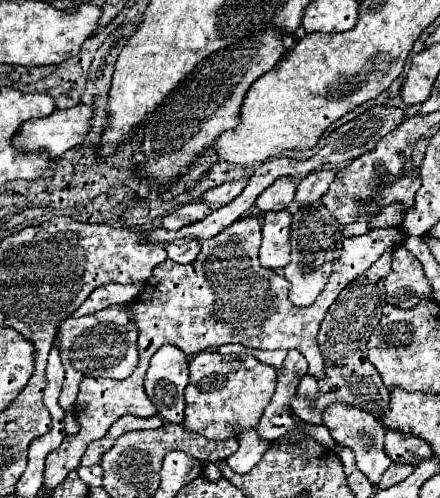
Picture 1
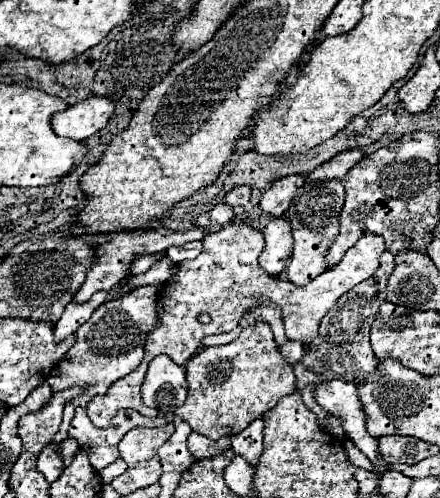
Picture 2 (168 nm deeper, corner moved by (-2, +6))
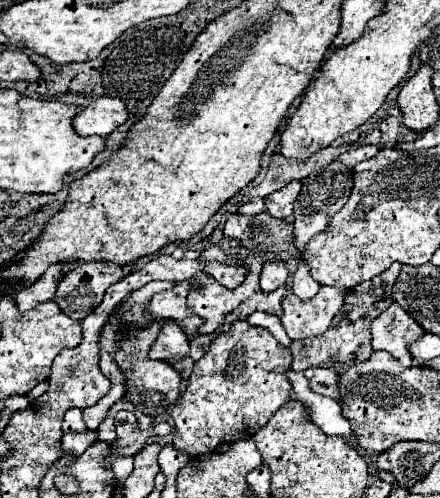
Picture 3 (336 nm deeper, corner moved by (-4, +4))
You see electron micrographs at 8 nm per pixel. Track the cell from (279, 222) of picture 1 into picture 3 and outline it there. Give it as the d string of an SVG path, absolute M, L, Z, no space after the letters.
M268 261L264 263L262 275L260 275L260 289L262 293L270 293L284 285L288 279L288 267L284 261Z

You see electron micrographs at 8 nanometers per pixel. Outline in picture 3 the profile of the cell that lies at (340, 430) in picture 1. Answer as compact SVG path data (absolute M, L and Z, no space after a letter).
M310 367L304 371L304 375L310 381L310 387L314 393L330 395L332 399L338 399L338 373L334 369L322 369L322 367Z

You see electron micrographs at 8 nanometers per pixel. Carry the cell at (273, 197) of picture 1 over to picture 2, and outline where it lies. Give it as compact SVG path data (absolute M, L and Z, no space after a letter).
M286 175L280 177L278 181L272 183L270 189L266 189L262 193L260 199L260 209L270 213L272 217L280 217L284 215L284 211L288 209L288 205L292 203L296 191L300 189L300 185L304 185L304 179L300 175Z

